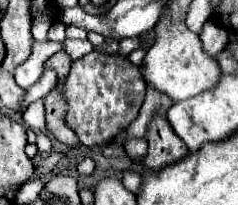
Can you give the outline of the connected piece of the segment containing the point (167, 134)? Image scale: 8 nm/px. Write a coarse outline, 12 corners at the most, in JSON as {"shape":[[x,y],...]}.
{"shape":[[160,114],[150,122],[142,164],[154,172],[188,156]]}

